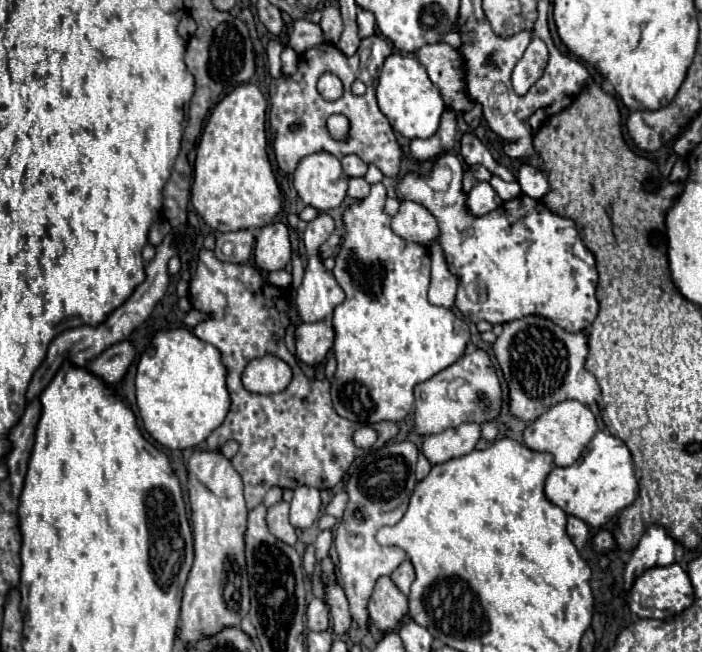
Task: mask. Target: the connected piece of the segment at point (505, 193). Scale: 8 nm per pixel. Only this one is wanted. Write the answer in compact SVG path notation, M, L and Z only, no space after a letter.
M492 176L490 180L490 186L496 190L496 194L506 202L510 198L518 198L520 196L520 186L516 182L504 182L502 178L498 176Z

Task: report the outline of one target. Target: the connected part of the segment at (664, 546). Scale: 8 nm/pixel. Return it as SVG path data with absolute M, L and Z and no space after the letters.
M648 526L642 534L638 546L632 552L630 562L624 568L624 586L630 590L636 576L654 566L670 566L674 564L674 538L666 532L664 526Z

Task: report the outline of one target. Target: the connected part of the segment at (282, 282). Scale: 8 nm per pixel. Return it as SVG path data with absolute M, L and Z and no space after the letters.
M276 270L276 272L268 274L268 282L278 286L278 288L288 288L290 282L292 282L292 274L286 272L286 270Z

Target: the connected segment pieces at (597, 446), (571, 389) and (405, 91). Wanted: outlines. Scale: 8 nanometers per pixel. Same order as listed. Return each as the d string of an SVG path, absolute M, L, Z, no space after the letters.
M598 432L590 444L588 452L572 466L568 468L554 468L546 478L546 498L560 506L566 514L582 518L592 528L602 528L606 522L610 522L622 508L630 506L636 498L638 482L634 476L634 462L628 446L608 434Z
M526 316L526 318L504 324L504 332L494 342L494 354L504 372L508 388L510 388L510 412L520 420L532 422L538 416L542 416L546 410L550 410L550 406L564 402L564 400L578 400L578 402L590 406L600 396L600 386L598 386L596 378L584 368L584 362L588 356L586 332L570 334L570 332L558 328L556 324L552 324L548 318Z
M390 54L382 66L376 98L382 114L388 118L394 132L406 138L430 138L440 124L440 116L446 108L440 90L430 80L426 66L414 54Z

